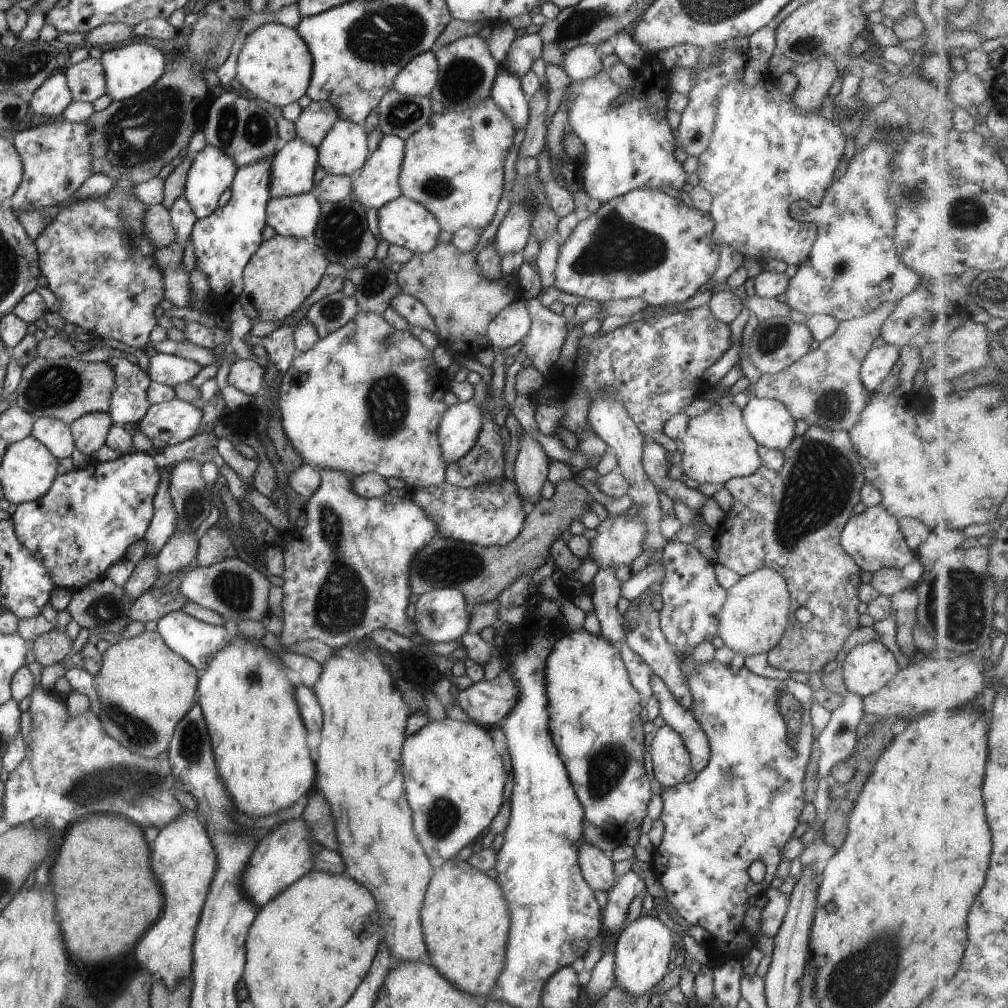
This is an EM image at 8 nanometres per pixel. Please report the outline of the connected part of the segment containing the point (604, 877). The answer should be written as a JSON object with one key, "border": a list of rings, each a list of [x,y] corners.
{"border":[[[584,839],[579,850],[579,866],[582,876],[594,892],[600,890],[607,893],[614,888],[617,878],[610,855]]]}

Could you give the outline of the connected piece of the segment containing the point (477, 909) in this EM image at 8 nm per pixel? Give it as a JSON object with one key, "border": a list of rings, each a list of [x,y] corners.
{"border":[[[448,859],[436,862],[434,874],[428,883],[422,905],[421,923],[426,940],[426,948],[430,954],[431,964],[444,974],[458,990],[468,992],[474,996],[491,994],[490,990],[496,984],[500,970],[504,966],[506,956],[506,940],[510,930],[510,912],[504,892],[500,890],[498,882],[492,880],[487,873],[474,868],[467,860]]]}

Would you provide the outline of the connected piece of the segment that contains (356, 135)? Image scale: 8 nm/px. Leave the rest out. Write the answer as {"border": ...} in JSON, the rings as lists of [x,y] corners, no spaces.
{"border":[[[340,118],[317,149],[318,162],[328,175],[346,176],[361,170],[371,154],[364,126]]]}

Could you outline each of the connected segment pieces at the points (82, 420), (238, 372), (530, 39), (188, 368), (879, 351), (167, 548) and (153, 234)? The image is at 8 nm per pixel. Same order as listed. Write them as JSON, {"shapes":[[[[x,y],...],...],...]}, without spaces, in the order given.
{"shapes":[[[[86,413],[77,418],[69,427],[75,442],[75,447],[92,456],[106,445],[110,428],[114,425],[110,413]]],[[[238,358],[232,363],[227,379],[238,390],[256,396],[263,388],[264,374],[265,370],[254,360]]],[[[525,33],[511,42],[510,50],[506,58],[500,63],[500,69],[510,71],[522,78],[535,60],[542,56],[543,47],[542,37],[538,33]]],[[[159,353],[151,358],[148,376],[152,381],[175,387],[180,383],[193,382],[201,370],[196,361],[173,354]]],[[[885,343],[871,348],[861,362],[859,377],[870,394],[878,393],[882,382],[901,355],[901,348]]],[[[174,531],[157,554],[159,576],[180,571],[196,558],[199,540],[195,532]]],[[[164,203],[150,205],[144,218],[145,235],[157,249],[168,246],[177,237],[171,223],[171,210]]]]}

